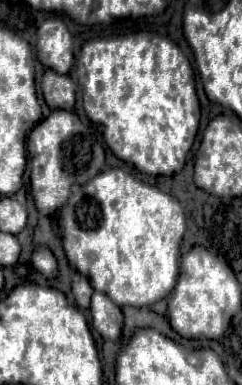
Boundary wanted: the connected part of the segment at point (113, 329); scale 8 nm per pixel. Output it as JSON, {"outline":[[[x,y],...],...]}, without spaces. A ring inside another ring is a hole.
{"outline":[[[94,292],[90,304],[91,326],[102,338],[120,338],[124,316],[120,307],[102,292]]]}

